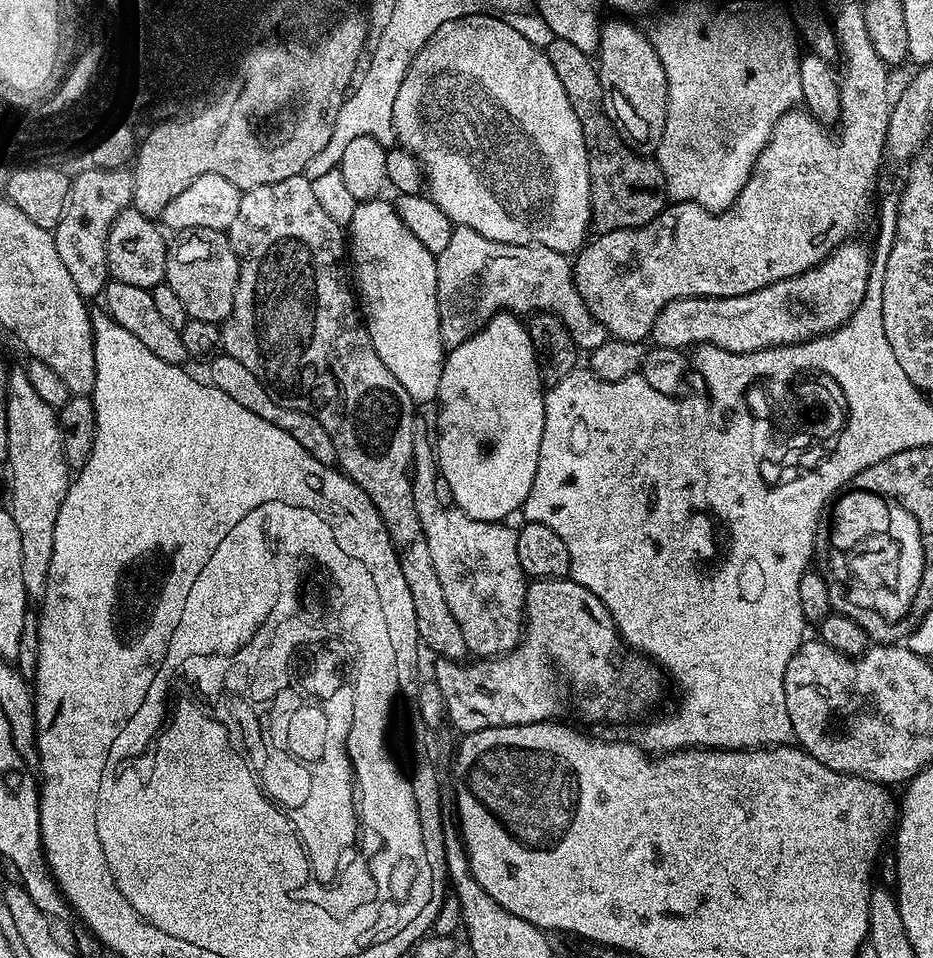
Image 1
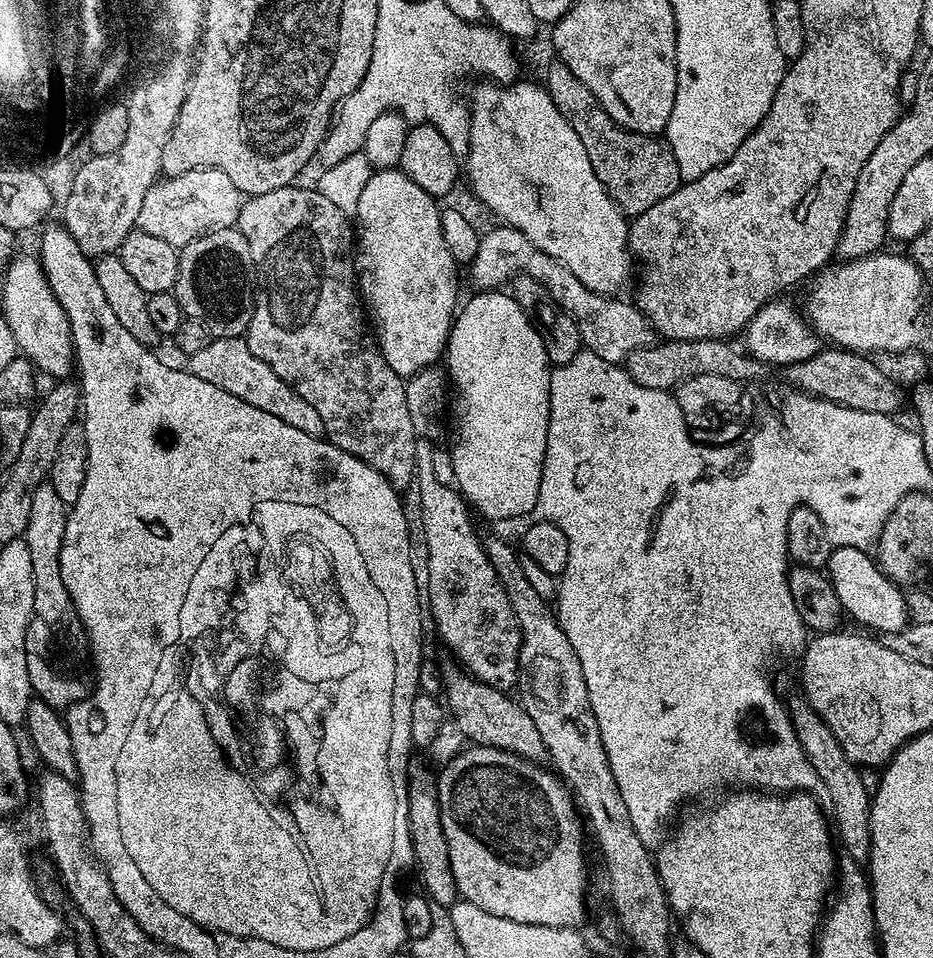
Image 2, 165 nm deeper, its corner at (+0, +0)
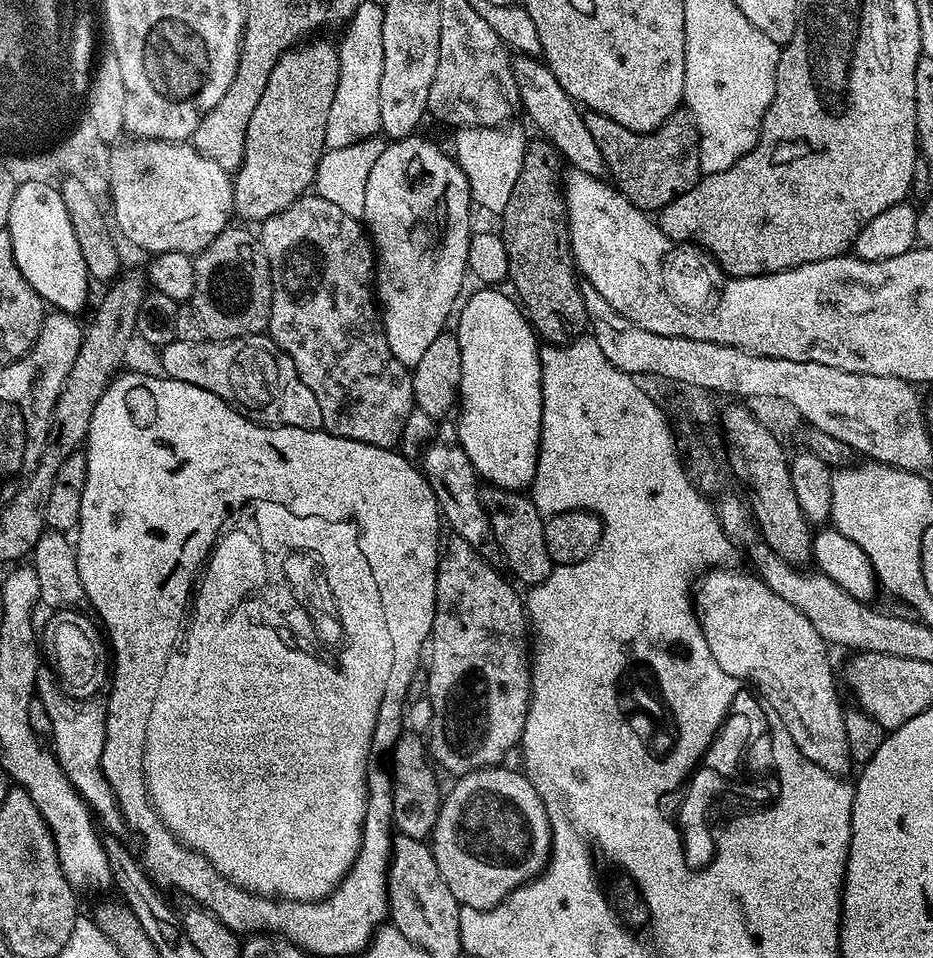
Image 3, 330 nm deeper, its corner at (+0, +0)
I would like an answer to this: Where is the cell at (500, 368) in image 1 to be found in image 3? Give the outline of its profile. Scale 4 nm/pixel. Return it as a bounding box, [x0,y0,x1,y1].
[454,286,542,490]

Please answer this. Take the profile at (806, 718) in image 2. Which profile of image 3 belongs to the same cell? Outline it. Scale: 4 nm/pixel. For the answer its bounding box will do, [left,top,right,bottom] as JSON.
[694,566,854,777]

